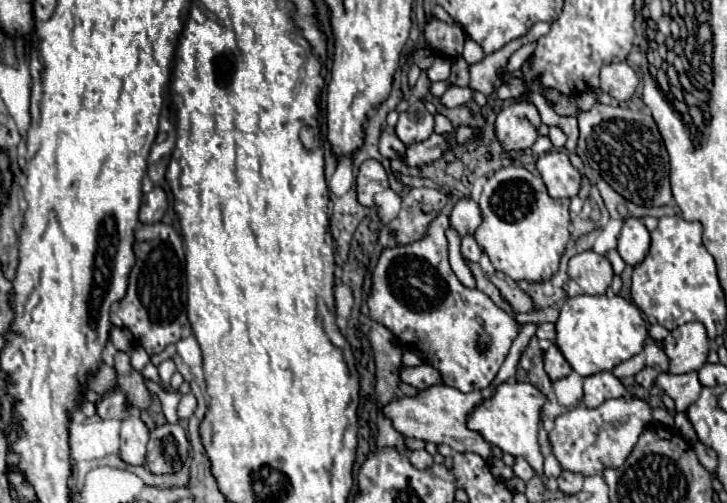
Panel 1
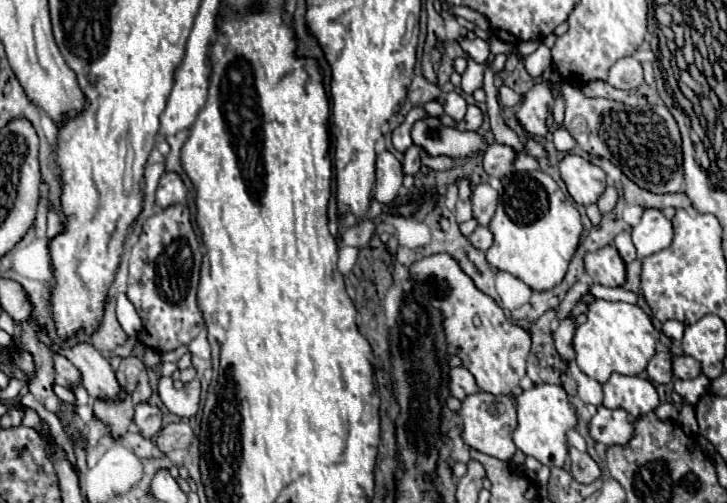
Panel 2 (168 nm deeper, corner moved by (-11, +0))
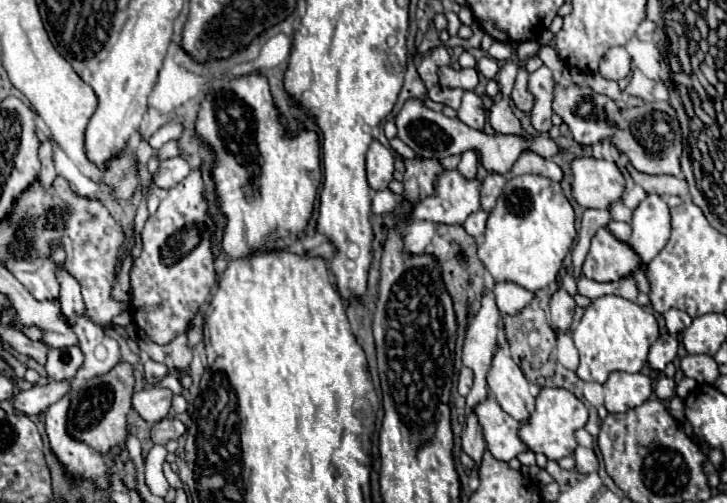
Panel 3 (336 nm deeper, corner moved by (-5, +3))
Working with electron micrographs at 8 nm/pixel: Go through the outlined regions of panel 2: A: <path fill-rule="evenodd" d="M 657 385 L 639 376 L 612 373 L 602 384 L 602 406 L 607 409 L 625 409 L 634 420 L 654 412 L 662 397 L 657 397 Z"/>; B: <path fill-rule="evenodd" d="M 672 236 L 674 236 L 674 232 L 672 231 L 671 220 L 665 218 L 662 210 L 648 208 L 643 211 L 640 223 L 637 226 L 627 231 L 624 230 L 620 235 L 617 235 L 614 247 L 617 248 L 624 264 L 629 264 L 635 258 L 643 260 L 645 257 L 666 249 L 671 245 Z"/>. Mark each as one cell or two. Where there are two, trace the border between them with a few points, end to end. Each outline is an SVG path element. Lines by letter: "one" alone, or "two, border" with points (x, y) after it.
A: one
B: two, border (630, 230), (629, 234), (636, 257)

